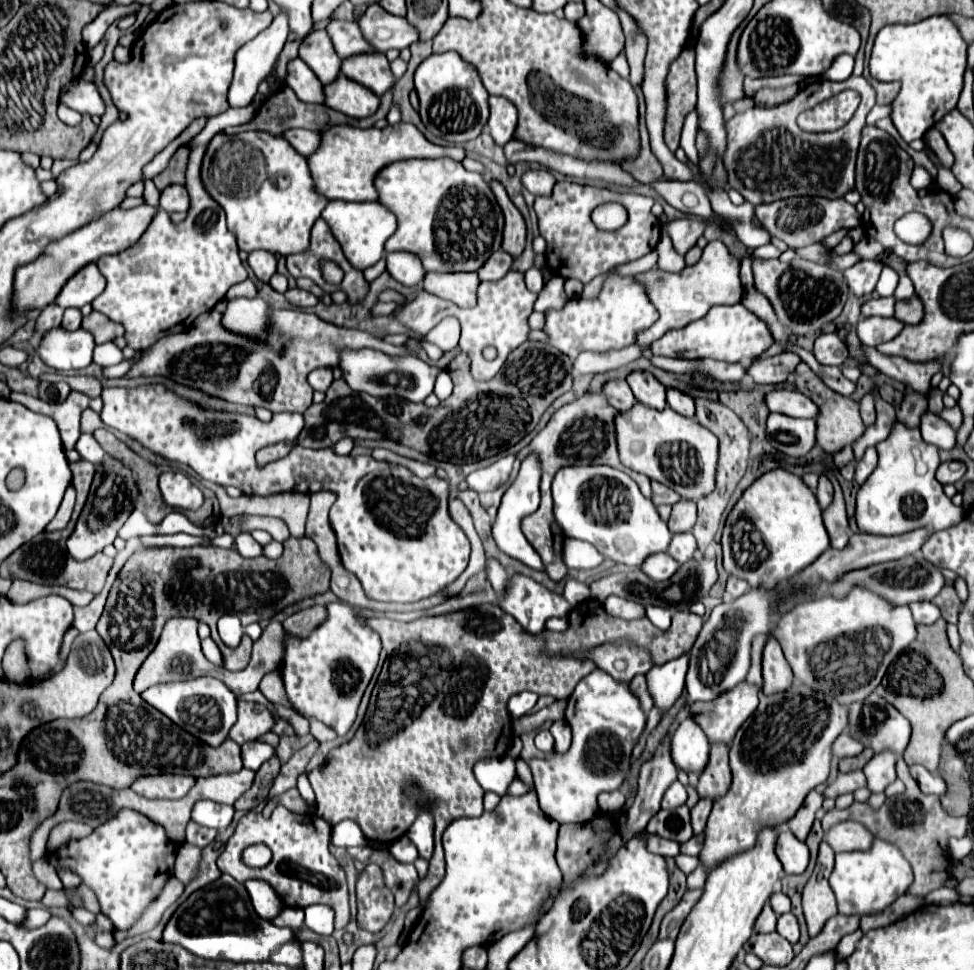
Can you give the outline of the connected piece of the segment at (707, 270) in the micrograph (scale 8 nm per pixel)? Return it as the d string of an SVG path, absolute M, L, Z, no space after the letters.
M710 241L702 249L702 257L698 259L698 263L684 267L680 273L650 269L650 271L634 275L638 283L642 283L642 287L646 289L646 295L656 307L656 311L660 313L654 325L650 325L644 331L638 331L636 343L650 345L654 339L660 339L668 329L678 329L678 327L684 327L686 323L692 323L694 319L700 319L714 305L738 303L744 293L740 277L738 277L738 269L740 269L740 261L732 257L728 247L722 241Z

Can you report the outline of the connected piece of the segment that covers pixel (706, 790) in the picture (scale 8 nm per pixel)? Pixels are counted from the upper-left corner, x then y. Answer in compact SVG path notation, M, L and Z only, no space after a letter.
M716 743L710 749L710 761L708 761L706 769L698 777L696 791L700 797L716 801L728 791L730 779L732 779L732 775L730 775L730 767L728 767L728 745Z

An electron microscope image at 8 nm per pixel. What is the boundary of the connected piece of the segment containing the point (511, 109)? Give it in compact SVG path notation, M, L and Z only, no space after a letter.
M490 97L488 131L496 145L506 145L512 139L516 121L516 107L510 101L506 101L506 97Z

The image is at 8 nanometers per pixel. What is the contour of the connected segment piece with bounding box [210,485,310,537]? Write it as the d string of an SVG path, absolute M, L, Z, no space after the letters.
M210 485L216 493L222 513L262 513L272 517L282 517L286 521L292 537L304 537L304 525L308 515L310 499L306 493L278 493L270 497L228 497L224 487Z

